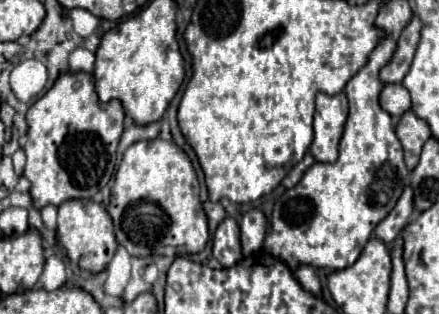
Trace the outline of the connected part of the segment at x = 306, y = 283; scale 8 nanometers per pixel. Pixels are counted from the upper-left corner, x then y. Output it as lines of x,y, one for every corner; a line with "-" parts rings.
301,265
295,271
295,277
300,285
316,297
321,296
321,284
315,268
309,265

